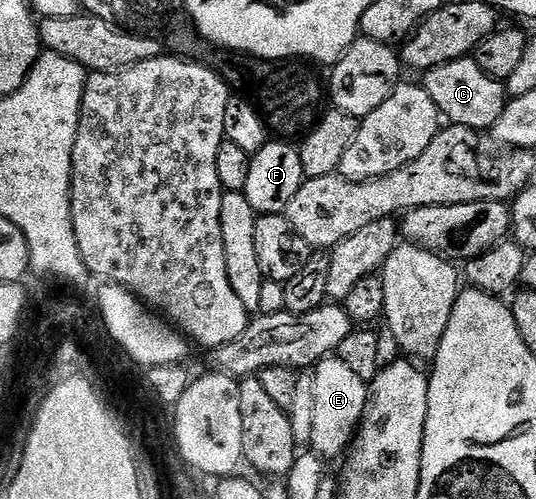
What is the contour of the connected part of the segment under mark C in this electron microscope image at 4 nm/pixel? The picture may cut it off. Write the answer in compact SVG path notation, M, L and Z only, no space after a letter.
M474 58L453 60L439 68L431 68L425 73L424 87L428 98L436 102L439 113L445 119L447 116L451 125L467 129L471 133L492 129L504 114L508 103L507 85L484 74Z

